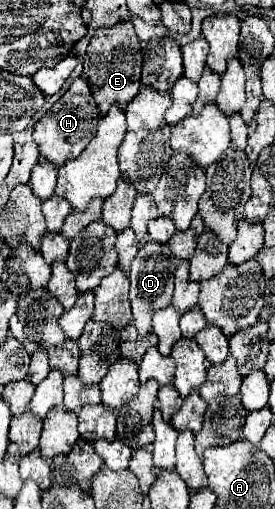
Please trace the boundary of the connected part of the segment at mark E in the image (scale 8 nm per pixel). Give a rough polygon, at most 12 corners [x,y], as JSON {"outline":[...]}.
{"outline":[[130,21],[92,35],[82,77],[102,113],[140,89],[142,41]]}

